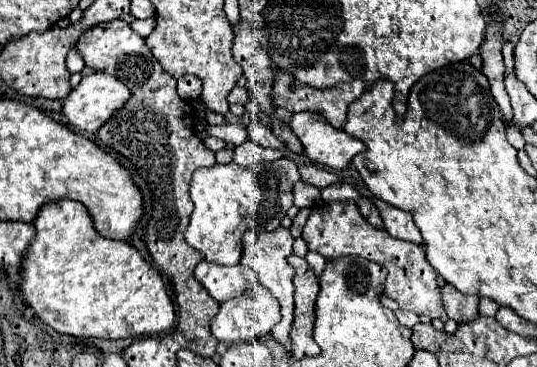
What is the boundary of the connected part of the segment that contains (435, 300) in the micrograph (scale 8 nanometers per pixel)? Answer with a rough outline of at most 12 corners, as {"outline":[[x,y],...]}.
{"outline":[[355,201],[317,203],[301,235],[323,257],[383,265],[385,295],[447,321],[417,243],[391,237]]}

